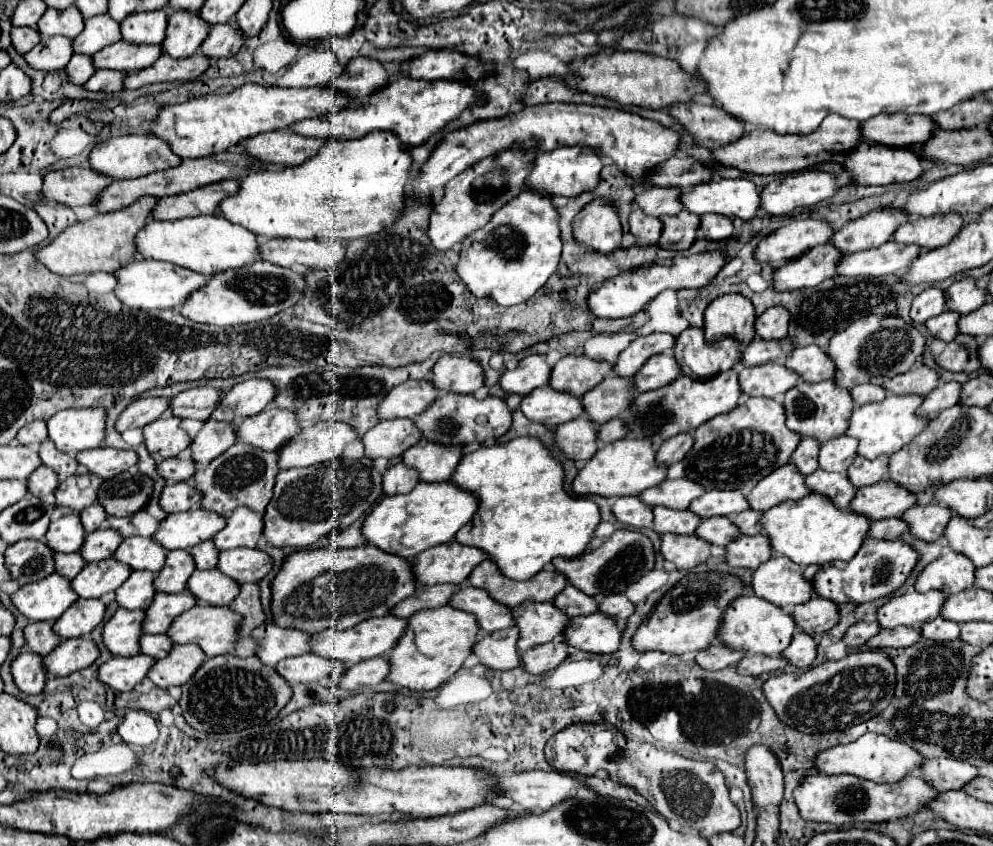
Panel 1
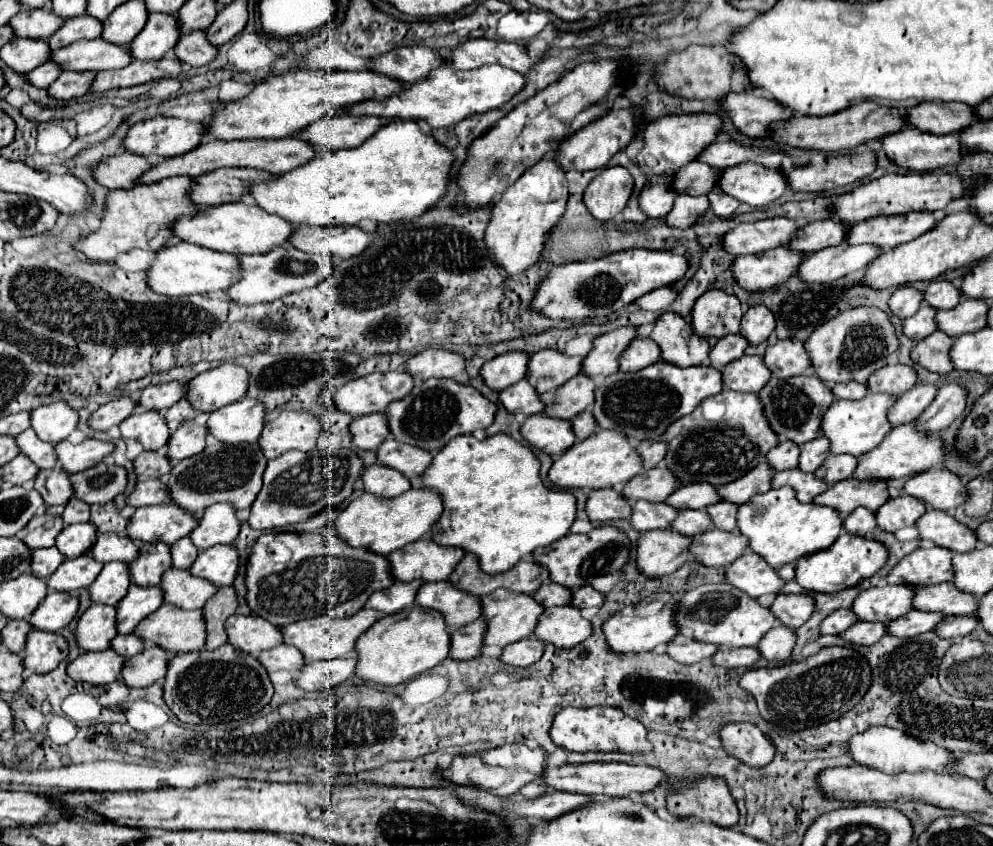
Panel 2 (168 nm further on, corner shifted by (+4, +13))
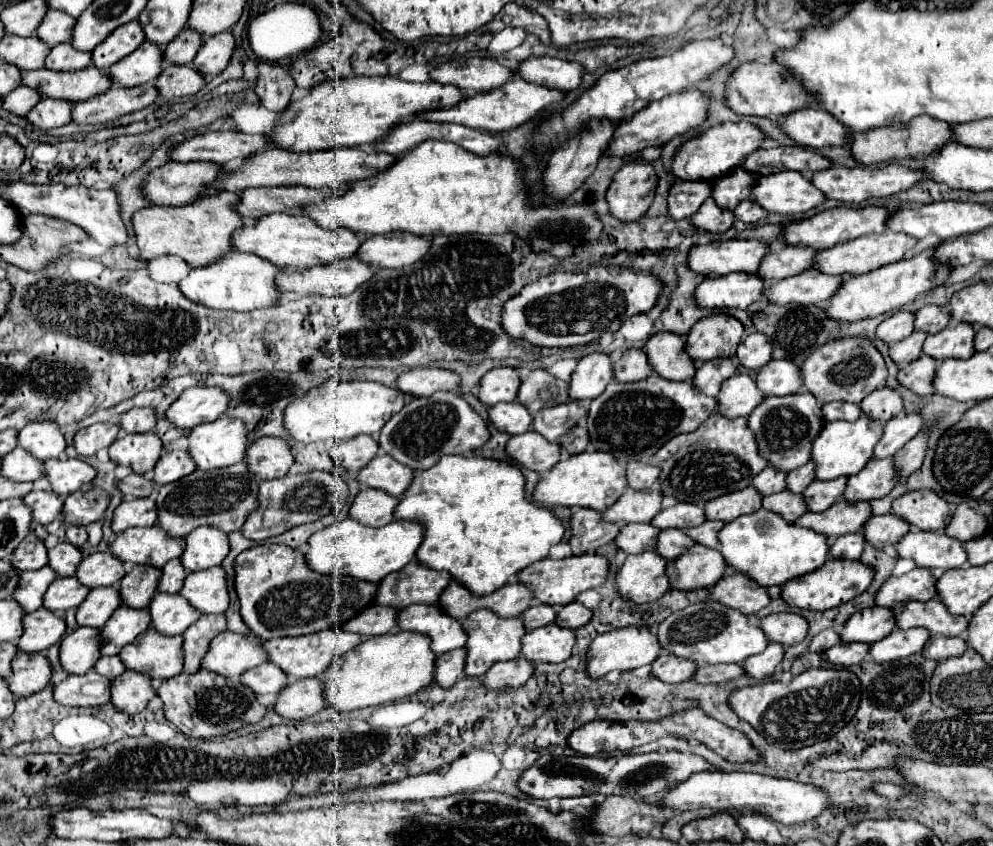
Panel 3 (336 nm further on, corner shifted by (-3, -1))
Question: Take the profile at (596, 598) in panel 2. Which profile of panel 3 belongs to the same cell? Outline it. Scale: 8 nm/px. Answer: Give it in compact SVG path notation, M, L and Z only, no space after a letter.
M575 601L575 603L569 603L565 605L559 613L557 613L557 619L555 623L561 625L561 627L569 627L569 629L579 629L583 625L587 625L593 617L593 611L587 609L583 603Z

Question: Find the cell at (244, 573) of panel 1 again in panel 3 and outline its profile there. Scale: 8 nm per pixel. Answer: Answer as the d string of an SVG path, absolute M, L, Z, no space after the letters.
M223 567L189 573L179 593L201 613L225 613L229 607L227 573Z

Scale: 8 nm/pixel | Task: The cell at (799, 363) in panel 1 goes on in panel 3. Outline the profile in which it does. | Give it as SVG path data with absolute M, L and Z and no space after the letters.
M771 359L759 369L757 385L765 395L791 395L803 387L803 375L793 361Z

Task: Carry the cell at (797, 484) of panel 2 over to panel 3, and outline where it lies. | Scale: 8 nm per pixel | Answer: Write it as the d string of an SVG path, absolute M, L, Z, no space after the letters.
M781 491L781 493L763 497L763 507L783 515L783 519L787 519L787 521L797 521L803 513L809 511L803 495L791 493L791 491Z

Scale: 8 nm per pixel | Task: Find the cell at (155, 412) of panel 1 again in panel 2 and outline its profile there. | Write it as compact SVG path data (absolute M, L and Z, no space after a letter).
M120 397L106 405L100 405L88 419L88 427L94 431L106 431L112 425L120 425L132 411L136 409L136 401L132 397Z

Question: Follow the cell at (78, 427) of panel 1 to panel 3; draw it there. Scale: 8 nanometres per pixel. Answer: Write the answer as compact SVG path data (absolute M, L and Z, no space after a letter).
M53 421L29 423L23 427L19 431L19 445L43 461L59 457L67 447L59 425Z

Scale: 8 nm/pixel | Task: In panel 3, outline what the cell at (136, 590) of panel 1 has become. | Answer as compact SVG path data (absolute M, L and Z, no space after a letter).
M117 585L91 589L87 599L77 607L77 623L101 629L119 607L121 595Z

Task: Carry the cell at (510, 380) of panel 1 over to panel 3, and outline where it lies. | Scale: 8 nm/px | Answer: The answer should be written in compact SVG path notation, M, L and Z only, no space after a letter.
M513 367L491 369L481 379L479 401L483 401L489 407L501 401L515 401L519 395L519 385L521 385L521 377L517 369Z

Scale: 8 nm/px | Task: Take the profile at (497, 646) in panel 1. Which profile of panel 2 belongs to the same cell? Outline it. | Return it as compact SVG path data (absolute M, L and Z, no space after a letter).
M482 617L476 619L470 625L464 625L450 633L450 659L454 661L466 661L474 659L482 651L482 639L484 639L484 621Z

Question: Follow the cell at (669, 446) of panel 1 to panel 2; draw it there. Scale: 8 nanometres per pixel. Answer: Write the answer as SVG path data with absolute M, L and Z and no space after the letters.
M640 441L640 445L636 447L636 453L640 453L640 459L644 461L644 469L652 469L656 467L664 455L666 455L666 441Z

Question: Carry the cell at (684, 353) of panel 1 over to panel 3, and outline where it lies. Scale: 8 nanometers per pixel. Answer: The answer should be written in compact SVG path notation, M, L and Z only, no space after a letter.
M659 331L651 335L645 345L649 363L653 371L669 381L689 381L693 379L697 367L685 351L685 337L677 333Z

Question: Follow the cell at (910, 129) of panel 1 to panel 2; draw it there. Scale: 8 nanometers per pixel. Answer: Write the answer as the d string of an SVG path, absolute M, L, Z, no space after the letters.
M932 101L932 103L920 103L908 111L908 123L928 131L928 133L950 133L956 135L964 125L970 125L976 121L974 107L960 105L960 103L944 103L944 101Z

